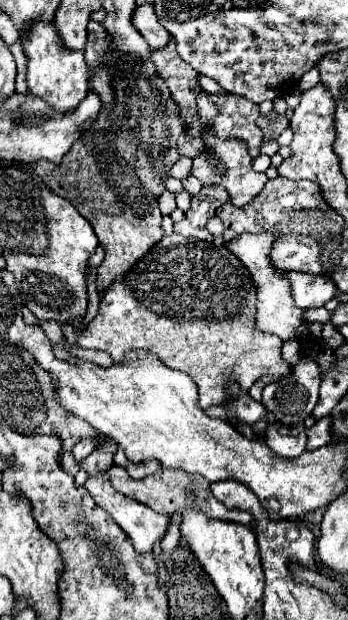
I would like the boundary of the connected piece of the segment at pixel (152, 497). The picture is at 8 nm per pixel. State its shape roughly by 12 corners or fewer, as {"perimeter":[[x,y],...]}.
{"perimeter":[[120,465],[112,487],[154,511],[184,507],[252,527],[254,517],[226,509],[210,483],[186,471],[160,469],[134,481]]}

